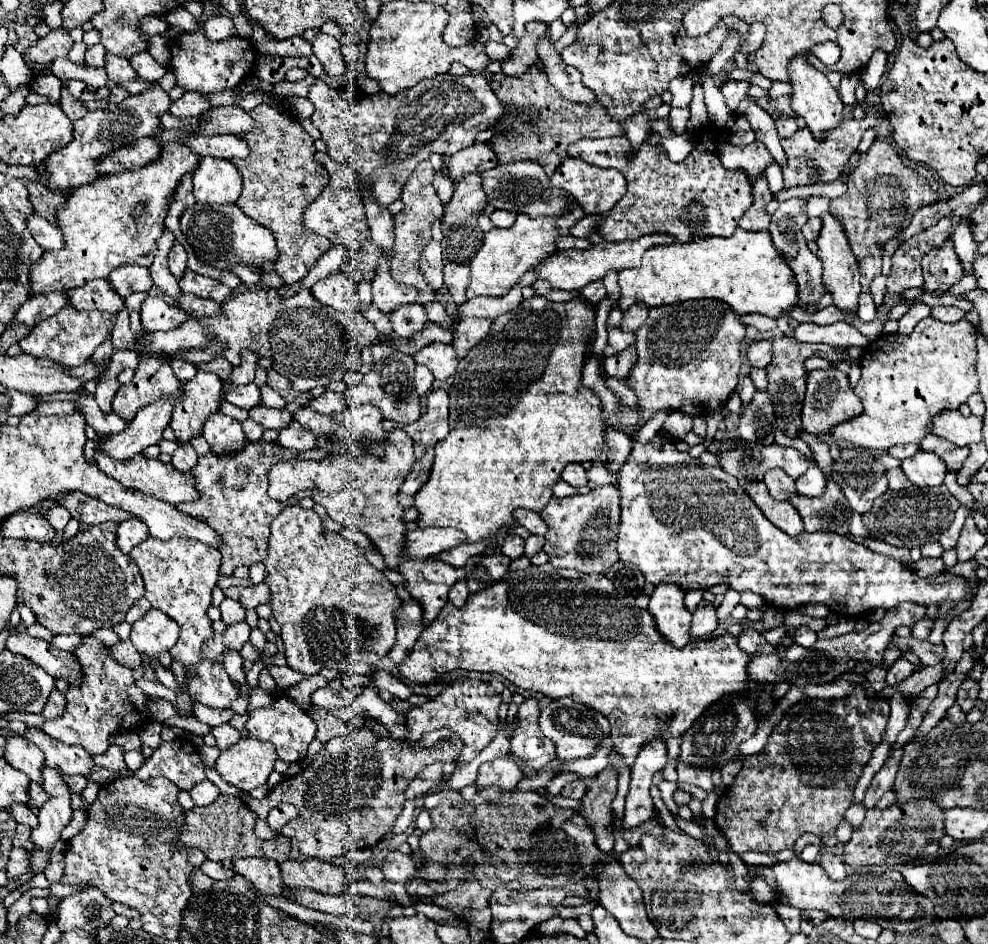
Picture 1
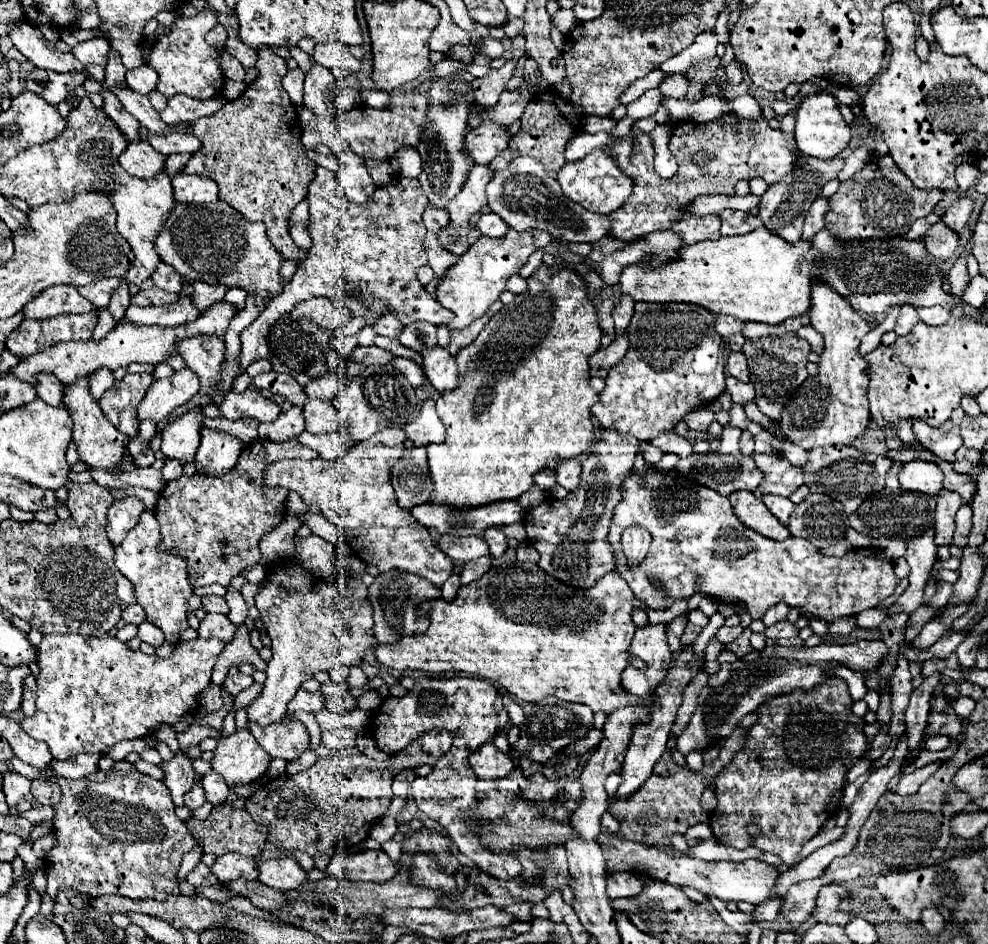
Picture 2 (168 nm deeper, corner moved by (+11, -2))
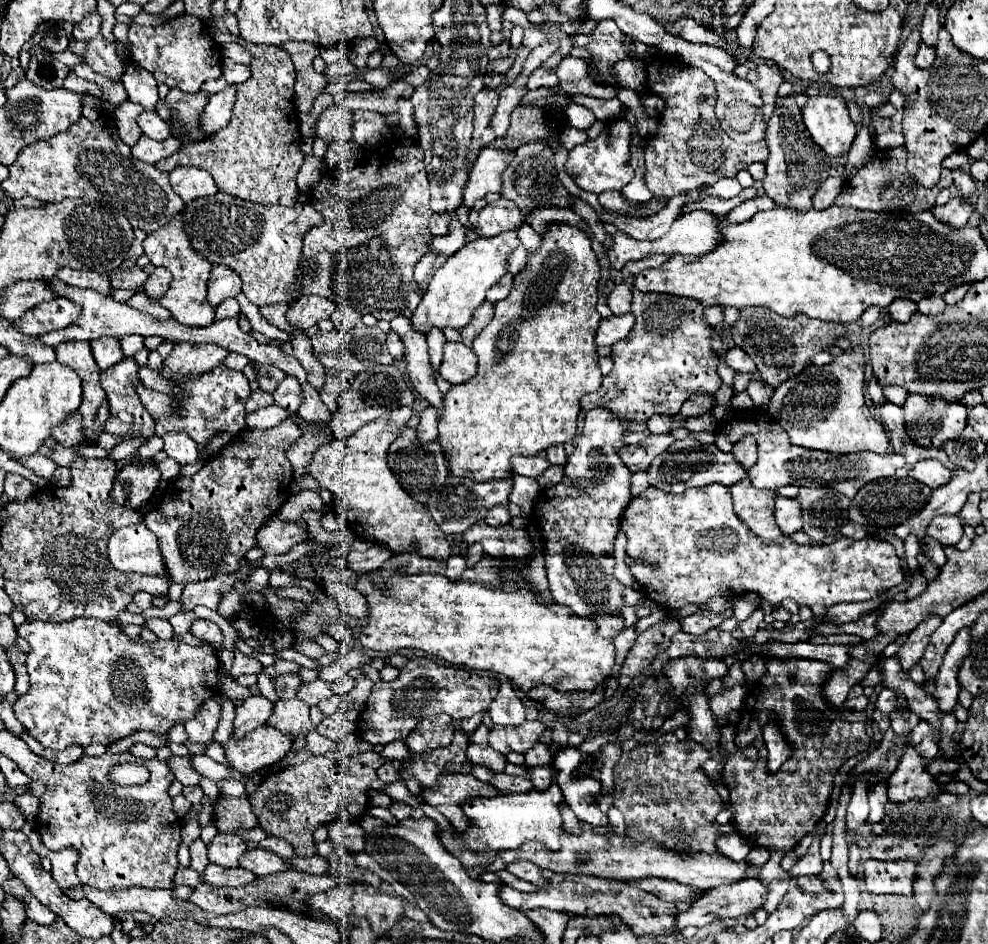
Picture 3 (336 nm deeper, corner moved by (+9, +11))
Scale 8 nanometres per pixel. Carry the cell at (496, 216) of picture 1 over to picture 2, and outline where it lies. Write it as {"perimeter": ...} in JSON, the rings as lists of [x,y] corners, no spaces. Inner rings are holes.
{"perimeter":[[[488,213],[480,217],[478,229],[482,231],[482,235],[488,235],[488,237],[504,237],[508,231],[508,225],[496,213]]]}

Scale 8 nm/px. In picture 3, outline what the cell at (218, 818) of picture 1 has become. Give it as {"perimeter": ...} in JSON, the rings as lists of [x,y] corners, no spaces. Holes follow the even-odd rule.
{"perimeter":[[[220,796],[218,804],[214,806],[214,826],[218,832],[230,834],[238,828],[254,828],[258,826],[258,820],[254,818],[246,796]]]}

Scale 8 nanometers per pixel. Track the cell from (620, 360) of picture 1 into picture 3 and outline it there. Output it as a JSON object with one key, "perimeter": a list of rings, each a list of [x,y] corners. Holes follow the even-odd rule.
{"perimeter":[[[628,312],[628,314],[622,314],[622,316],[610,316],[610,318],[604,318],[598,326],[598,332],[596,332],[596,344],[598,346],[612,346],[616,344],[618,340],[626,338],[630,334],[634,326],[634,314]]]}

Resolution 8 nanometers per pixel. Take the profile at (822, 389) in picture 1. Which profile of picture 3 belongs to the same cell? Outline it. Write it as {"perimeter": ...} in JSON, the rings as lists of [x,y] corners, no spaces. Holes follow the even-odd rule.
{"perimeter":[[[852,346],[844,354],[838,354],[832,364],[808,366],[800,374],[784,380],[772,394],[768,412],[788,432],[792,444],[832,454],[852,452],[888,452],[888,436],[874,420],[872,408],[864,402],[864,354],[858,346]]]}

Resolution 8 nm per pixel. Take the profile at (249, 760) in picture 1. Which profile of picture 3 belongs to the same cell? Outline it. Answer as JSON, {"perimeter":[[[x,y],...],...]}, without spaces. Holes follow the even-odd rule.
{"perimeter":[[[268,724],[258,726],[256,730],[246,734],[242,742],[230,740],[224,746],[228,762],[242,774],[252,774],[262,770],[264,766],[280,762],[290,748],[292,740],[284,732]]]}

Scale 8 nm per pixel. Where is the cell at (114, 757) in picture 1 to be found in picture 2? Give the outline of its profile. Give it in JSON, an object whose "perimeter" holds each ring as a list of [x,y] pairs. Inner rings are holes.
{"perimeter":[[[76,755],[76,757],[64,759],[64,761],[54,759],[52,769],[62,777],[80,779],[80,777],[96,773],[98,771],[98,761],[100,761],[100,755]]]}

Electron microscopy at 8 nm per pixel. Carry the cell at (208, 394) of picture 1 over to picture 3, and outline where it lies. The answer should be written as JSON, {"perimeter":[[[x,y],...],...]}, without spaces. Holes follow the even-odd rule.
{"perimeter":[[[164,434],[164,452],[174,458],[178,464],[194,464],[198,460],[196,442],[192,438],[186,438],[186,434]]]}

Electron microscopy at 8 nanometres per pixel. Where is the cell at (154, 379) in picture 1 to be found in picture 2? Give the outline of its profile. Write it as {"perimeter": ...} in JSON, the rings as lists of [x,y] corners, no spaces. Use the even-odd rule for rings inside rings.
{"perimeter":[[[152,373],[126,375],[124,379],[116,381],[98,401],[106,419],[128,437],[134,437],[138,433],[136,407],[152,383],[154,383]]]}

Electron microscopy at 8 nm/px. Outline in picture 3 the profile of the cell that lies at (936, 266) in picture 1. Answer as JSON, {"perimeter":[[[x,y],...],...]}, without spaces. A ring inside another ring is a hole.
{"perimeter":[[[954,196],[946,204],[934,206],[932,208],[932,214],[940,222],[946,222],[950,226],[966,226],[966,222],[970,220],[970,214],[972,214],[972,206],[970,206],[970,200],[968,198]]]}

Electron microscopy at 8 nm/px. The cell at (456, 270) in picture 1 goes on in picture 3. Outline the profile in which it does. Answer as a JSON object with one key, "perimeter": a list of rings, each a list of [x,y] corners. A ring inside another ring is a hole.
{"perimeter":[[[434,214],[430,218],[430,232],[434,236],[444,236],[448,232],[450,226],[450,216],[448,214]]]}

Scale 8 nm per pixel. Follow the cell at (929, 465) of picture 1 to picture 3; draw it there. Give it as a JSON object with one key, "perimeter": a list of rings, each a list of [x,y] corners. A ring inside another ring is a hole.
{"perimeter":[[[922,460],[910,470],[910,476],[930,488],[940,488],[952,478],[952,472],[938,460]]]}

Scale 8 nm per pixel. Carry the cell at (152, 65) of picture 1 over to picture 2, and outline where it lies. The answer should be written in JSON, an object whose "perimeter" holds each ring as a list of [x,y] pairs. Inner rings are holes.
{"perimeter":[[[142,63],[140,67],[130,69],[126,73],[126,81],[128,81],[130,89],[134,89],[134,91],[138,91],[142,95],[148,95],[156,87],[156,83],[158,83],[158,75],[156,75],[156,71],[152,67]]]}

